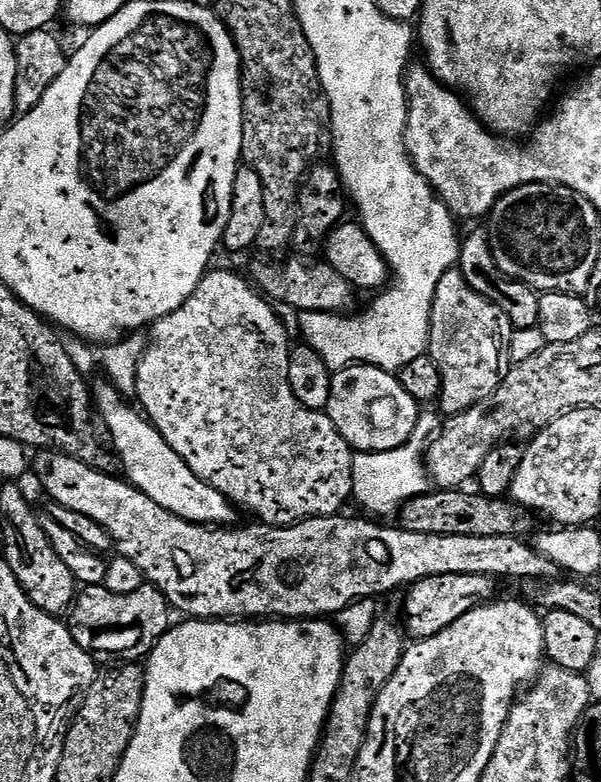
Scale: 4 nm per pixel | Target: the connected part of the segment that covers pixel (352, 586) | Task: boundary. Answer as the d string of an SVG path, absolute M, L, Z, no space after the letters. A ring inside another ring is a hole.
M59 450L37 451L34 456L34 472L35 468L36 476L40 479L40 484L44 487L45 494L53 500L53 505L65 508L66 510L78 510L78 514L86 514L86 518L94 518L94 522L98 522L98 526L102 526L102 530L106 530L106 534L110 534L115 551L119 555L130 558L142 570L145 581L151 584L152 587L157 588L168 599L169 605L177 613L179 613L178 611L185 612L183 614L185 617L195 618L197 620L227 620L229 618L232 620L250 620L253 618L310 620L313 618L332 618L335 617L336 613L350 606L356 600L366 599L368 597L383 598L382 596L386 595L387 592L394 591L395 588L402 587L401 589L403 589L405 586L417 584L422 578L430 578L438 574L482 574L483 576L491 576L493 578L513 576L516 580L536 580L535 582L540 582L545 578L555 577L558 572L556 564L550 562L550 558L546 558L527 539L519 536L491 536L490 538L482 538L481 536L414 534L413 532L407 532L407 530L399 526L387 528L384 525L387 523L377 522L372 518L364 518L368 520L355 520L352 516L344 516L345 514L316 516L313 520L302 520L298 524L289 524L287 526L277 526L263 522L251 522L252 524L246 525L245 528L240 528L241 526L209 526L207 524L195 524L189 520L183 520L182 518L178 518L178 514L170 514L170 510L158 506L158 502L154 502L154 498L146 498L146 494L142 494L142 490L138 490L135 486L128 483L127 479L121 478L119 475L116 477L116 474L112 472L100 472L96 468L90 467L86 462L76 460L74 457L69 456L67 452Z

